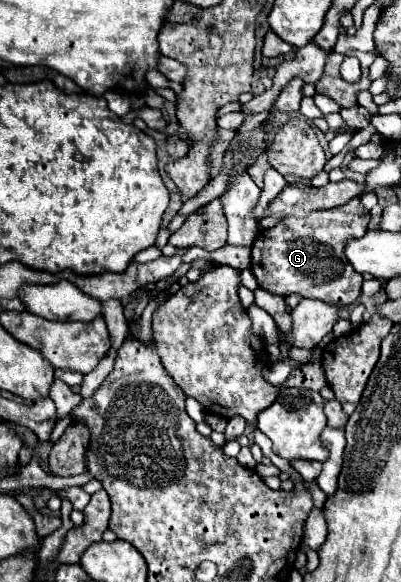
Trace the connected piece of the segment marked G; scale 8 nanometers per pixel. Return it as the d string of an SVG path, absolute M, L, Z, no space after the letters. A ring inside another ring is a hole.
M350 200L342 208L318 210L306 218L286 216L276 226L262 230L252 244L252 274L258 286L276 296L300 294L302 298L314 298L328 304L348 306L356 302L362 288L362 274L358 274L348 262L332 262L332 244L346 244L346 240L366 234L370 214L360 200Z

